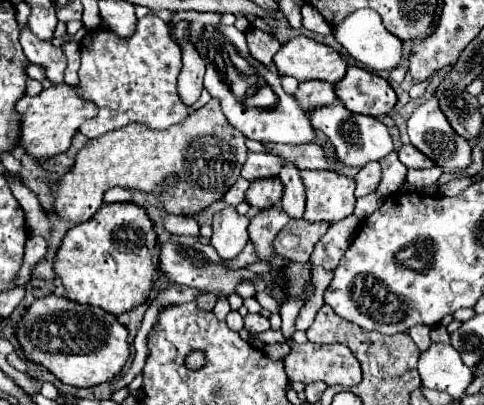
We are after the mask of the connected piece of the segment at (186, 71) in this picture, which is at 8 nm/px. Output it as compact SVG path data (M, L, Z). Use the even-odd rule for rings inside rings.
M176 22L172 26L174 26L172 36L182 48L182 64L184 64L180 78L178 78L178 94L180 94L182 102L188 102L192 106L200 98L200 92L204 88L202 78L204 78L206 62L200 56L200 52L196 50L196 46L188 40L186 22Z

